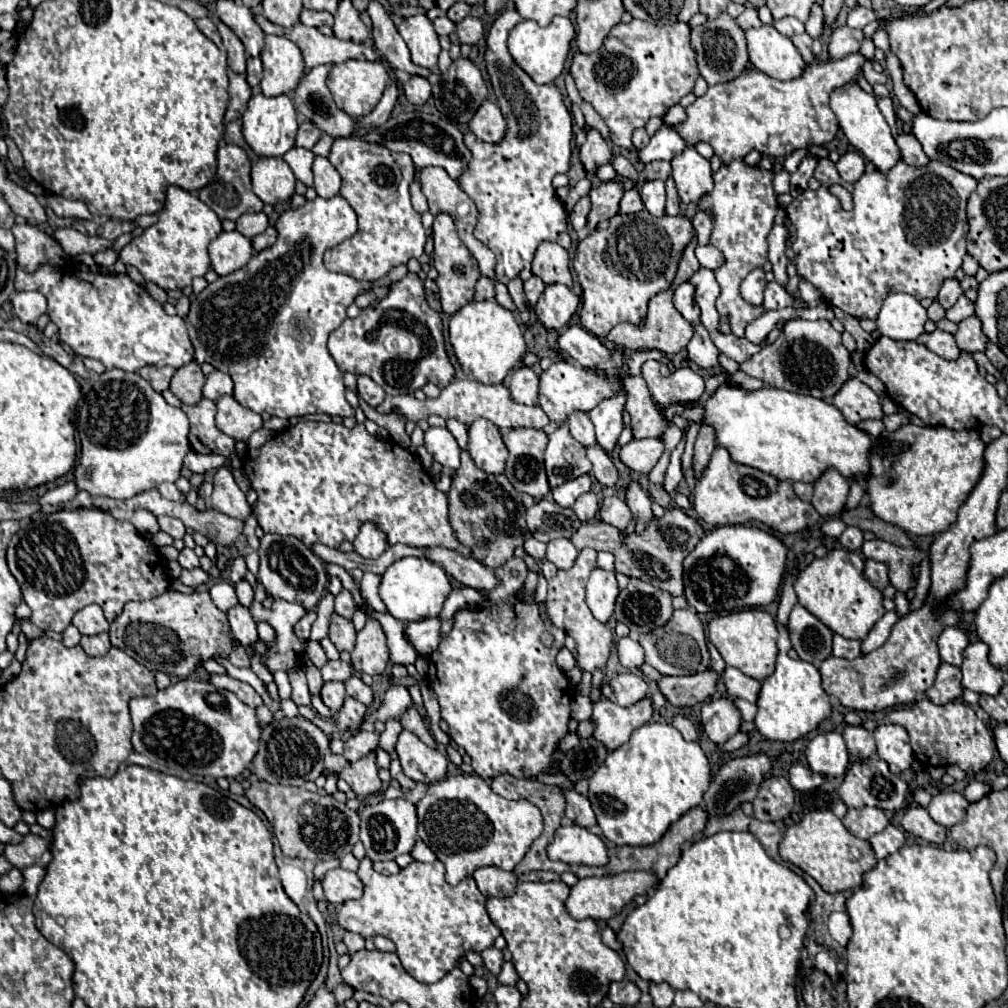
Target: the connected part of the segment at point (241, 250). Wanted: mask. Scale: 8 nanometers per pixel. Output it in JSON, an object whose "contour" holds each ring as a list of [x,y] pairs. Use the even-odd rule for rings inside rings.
{"contour":[[[232,230],[232,232],[222,232],[216,240],[212,240],[208,246],[208,254],[212,270],[218,276],[226,276],[246,266],[254,250],[252,242],[246,236]]]}

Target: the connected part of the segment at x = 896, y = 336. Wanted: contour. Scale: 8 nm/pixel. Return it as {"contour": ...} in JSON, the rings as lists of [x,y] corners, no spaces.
{"contour":[[[890,294],[878,312],[876,324],[882,336],[892,340],[916,340],[924,334],[926,310],[910,294]]]}

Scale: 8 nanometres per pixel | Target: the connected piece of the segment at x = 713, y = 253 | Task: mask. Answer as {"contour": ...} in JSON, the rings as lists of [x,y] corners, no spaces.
{"contour":[[[706,244],[706,246],[696,246],[696,258],[700,262],[700,266],[704,268],[710,268],[710,270],[716,270],[722,262],[724,262],[724,256],[720,254],[718,248],[714,248],[712,244]]]}

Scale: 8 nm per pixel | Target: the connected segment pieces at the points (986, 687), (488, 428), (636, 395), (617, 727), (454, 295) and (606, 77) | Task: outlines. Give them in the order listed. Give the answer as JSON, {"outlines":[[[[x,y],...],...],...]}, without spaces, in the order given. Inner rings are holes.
{"outlines":[[[[984,642],[970,644],[962,654],[962,686],[976,692],[996,696],[1004,684],[1002,670],[992,668],[988,662],[988,646]]],[[[476,420],[468,428],[468,452],[474,464],[486,474],[502,474],[508,458],[508,448],[502,442],[498,428],[488,420]]],[[[642,376],[626,378],[624,392],[626,392],[624,408],[632,416],[634,438],[662,438],[666,418],[654,408],[644,378]]],[[[600,698],[594,708],[590,720],[594,722],[592,738],[596,738],[606,750],[616,750],[624,742],[628,742],[632,730],[652,720],[652,704],[648,698],[636,702],[630,708],[622,708],[616,702]]],[[[438,214],[434,220],[436,226],[436,250],[432,252],[434,268],[438,270],[436,286],[438,286],[438,296],[442,304],[442,312],[452,316],[456,314],[462,306],[474,300],[474,286],[480,280],[480,270],[476,266],[476,260],[468,252],[468,248],[462,244],[462,240],[456,234],[456,224],[448,214]]],[[[644,20],[614,26],[598,52],[578,52],[574,56],[570,72],[580,96],[596,108],[610,128],[610,140],[628,150],[634,128],[644,126],[648,118],[660,116],[678,104],[684,94],[694,90],[700,76],[688,26],[682,22],[656,26]]]]}

